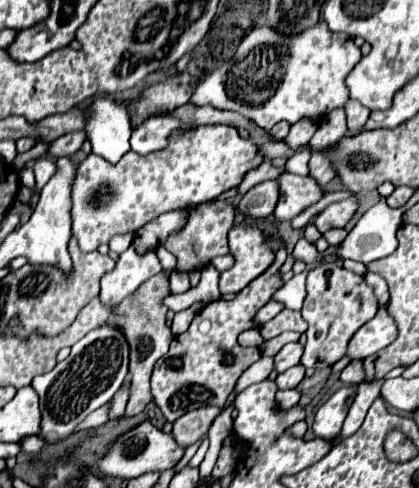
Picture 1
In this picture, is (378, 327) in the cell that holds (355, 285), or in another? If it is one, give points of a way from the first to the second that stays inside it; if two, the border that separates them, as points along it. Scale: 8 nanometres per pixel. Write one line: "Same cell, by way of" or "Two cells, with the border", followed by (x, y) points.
Two cells, with the border (346, 356), (350, 339), (352, 339), (362, 325), (365, 325), (376, 316), (380, 308)

